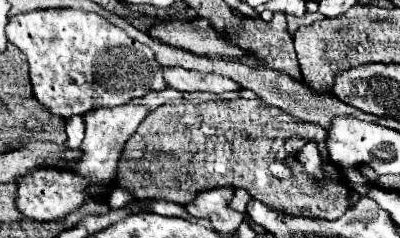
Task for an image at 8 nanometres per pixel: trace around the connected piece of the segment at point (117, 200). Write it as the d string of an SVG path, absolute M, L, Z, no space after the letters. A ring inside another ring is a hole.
M115 189L115 193L111 193L109 195L109 205L111 205L111 209L121 209L121 207L125 207L127 203L131 203L131 201L135 201L135 197L127 191L127 189Z

